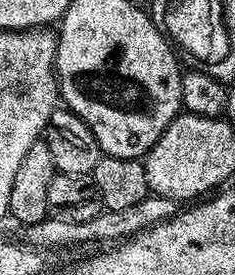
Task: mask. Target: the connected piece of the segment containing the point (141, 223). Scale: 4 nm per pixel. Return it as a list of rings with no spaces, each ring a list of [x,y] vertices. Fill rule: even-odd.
[[[150,193],[143,201],[136,205],[130,205],[128,209],[107,211],[102,209],[99,217],[91,217],[91,221],[59,221],[52,217],[28,224],[24,228],[24,242],[30,247],[46,249],[45,247],[77,247],[80,243],[105,243],[101,245],[113,245],[118,241],[124,241],[139,232],[153,227],[156,223],[162,223],[168,219],[174,219],[179,210],[178,200],[159,197]]]

